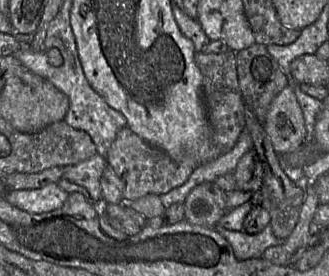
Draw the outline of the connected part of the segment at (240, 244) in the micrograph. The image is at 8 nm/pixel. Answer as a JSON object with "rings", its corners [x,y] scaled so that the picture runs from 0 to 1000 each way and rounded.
{"rings":[[[824,808],[778,848],[754,848],[742,833],[696,833],[666,812],[647,830],[699,880],[714,931],[726,942],[790,935],[818,895],[854,880],[833,851]]]}

